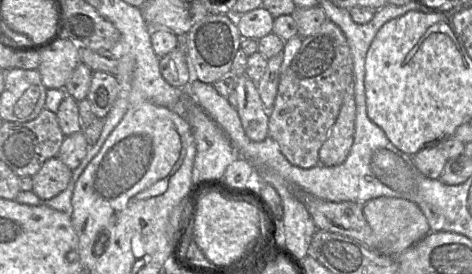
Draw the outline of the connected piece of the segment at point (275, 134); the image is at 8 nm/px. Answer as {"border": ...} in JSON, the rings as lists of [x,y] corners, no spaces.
{"border":[[[326,20],[316,32],[302,39],[302,45],[295,57],[292,59],[289,67],[286,69],[285,72],[282,72],[280,74],[280,80],[275,102],[273,108],[269,111],[268,136],[270,136],[278,143],[281,153],[292,165],[304,169],[309,169],[319,164],[319,150],[324,141],[326,140],[330,129],[336,121],[336,118],[339,114],[343,102],[345,92],[350,84],[354,85],[353,59],[346,37],[342,30],[335,23],[330,20]]]}

